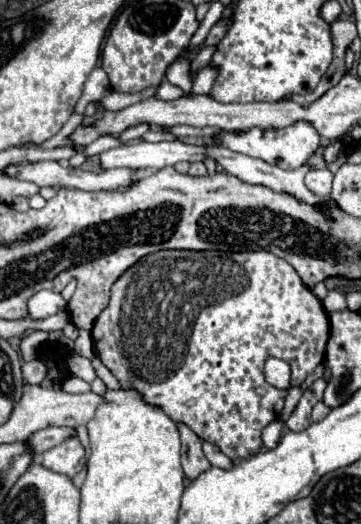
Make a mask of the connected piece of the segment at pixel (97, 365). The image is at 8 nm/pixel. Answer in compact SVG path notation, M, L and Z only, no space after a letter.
M93 358L91 360L91 364L93 364L93 368L95 368L95 372L97 372L97 376L105 382L105 386L109 388L109 390L119 390L121 388L121 384L119 384L119 380L103 366L103 362L99 360L99 358Z

